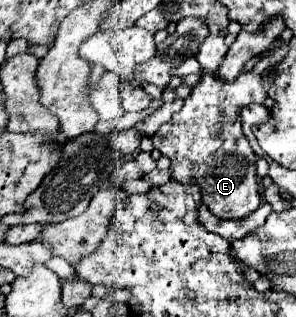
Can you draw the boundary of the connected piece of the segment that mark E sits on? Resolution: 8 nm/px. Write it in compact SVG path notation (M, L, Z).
M204 72L200 84L186 98L182 110L178 114L174 114L170 122L162 124L154 136L154 148L162 156L168 156L172 162L170 178L178 180L182 184L194 180L202 192L202 202L208 206L208 210L216 218L222 218L222 220L242 218L242 216L252 214L260 206L260 182L256 176L256 156L254 156L248 140L242 134L238 116L240 116L240 108L244 104L252 104L252 102L262 104L266 100L268 86L270 86L270 82L254 72L244 72L234 82L220 82L214 78L214 74Z

